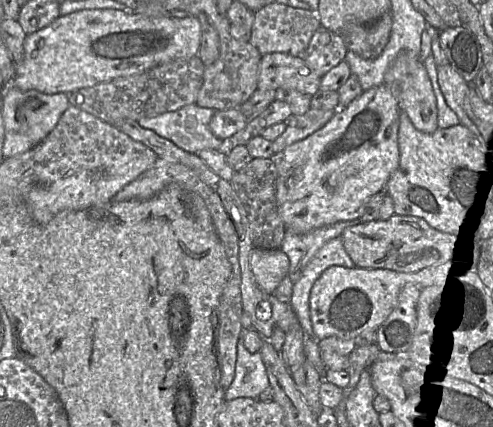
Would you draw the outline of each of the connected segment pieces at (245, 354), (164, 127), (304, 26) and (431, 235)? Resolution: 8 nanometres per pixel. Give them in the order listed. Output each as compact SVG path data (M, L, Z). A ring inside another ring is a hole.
M243 328L239 336L235 376L224 392L226 401L241 397L258 398L270 386L261 353L251 353L244 346L243 339L246 331L247 329Z
M194 103L173 112L142 118L137 122L186 152L198 154L205 149L227 152L228 141L219 139L210 129L210 121L215 112L212 108Z
M275 1L255 12L250 43L258 49L262 56L270 53L286 53L304 57L313 34L320 26L320 17L316 11L294 8Z
M393 214L387 220L375 219L369 222L360 222L346 228L341 236L344 248L356 267L389 269L398 272L416 272L434 265L450 255L462 243L453 233L436 230L422 218Z

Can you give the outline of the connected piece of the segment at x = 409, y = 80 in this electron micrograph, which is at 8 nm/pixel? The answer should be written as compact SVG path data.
M401 52L389 65L384 75L384 84L391 90L414 127L425 133L433 133L437 125L437 101L424 62L418 55Z

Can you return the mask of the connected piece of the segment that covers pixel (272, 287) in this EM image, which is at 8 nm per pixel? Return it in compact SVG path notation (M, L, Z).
M254 247L250 254L250 268L257 285L266 293L274 294L288 275L289 258L280 248L268 250Z

